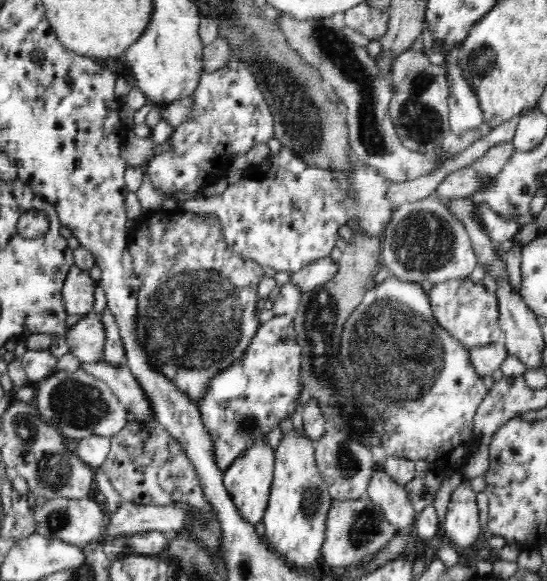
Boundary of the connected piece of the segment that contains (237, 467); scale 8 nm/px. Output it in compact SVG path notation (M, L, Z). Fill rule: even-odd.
M261 436L257 442L250 445L224 471L223 484L226 485L227 492L233 496L234 503L237 504L238 511L242 513L242 516L246 517L251 525L257 525L261 520L263 521L270 496L270 488L274 477L275 452L269 445L267 436Z

